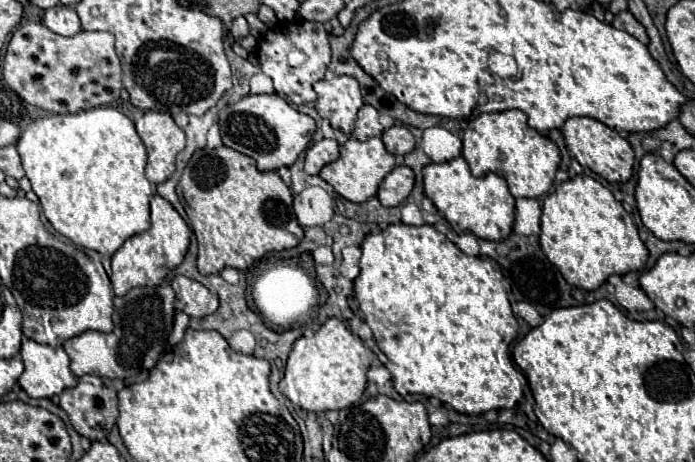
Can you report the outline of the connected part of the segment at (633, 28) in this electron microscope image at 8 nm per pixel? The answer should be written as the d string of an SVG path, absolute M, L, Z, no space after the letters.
M629 11L619 13L619 15L615 17L615 21L613 21L613 27L615 27L615 29L621 29L621 31L625 31L625 33L629 33L629 35L633 35L635 39L639 39L639 41L645 43L645 45L649 43L649 37L647 37L643 25L641 25Z

